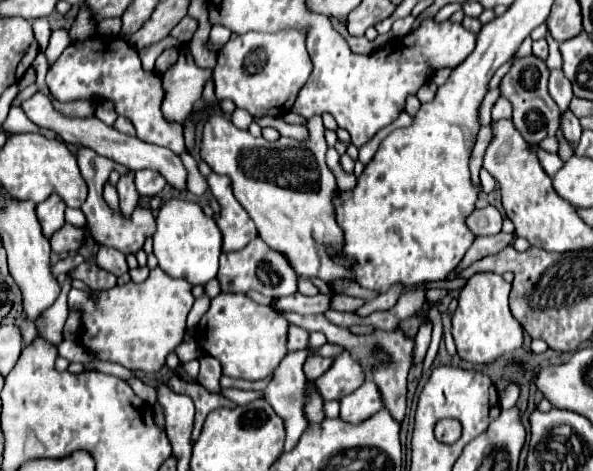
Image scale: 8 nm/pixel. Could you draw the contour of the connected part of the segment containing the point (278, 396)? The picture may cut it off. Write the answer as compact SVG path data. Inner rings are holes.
M307 350L289 352L274 371L273 378L265 390L265 401L285 420L285 452L297 446L301 434L307 428L307 420L303 416L303 404L307 398L307 378L303 374L303 362L307 354Z

